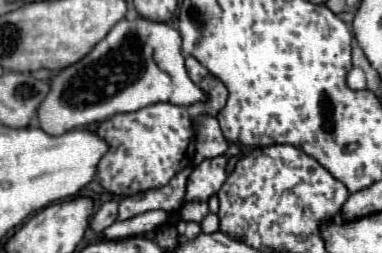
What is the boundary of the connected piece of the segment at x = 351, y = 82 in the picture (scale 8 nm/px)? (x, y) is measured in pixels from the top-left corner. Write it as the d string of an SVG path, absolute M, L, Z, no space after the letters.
M354 67L350 73L348 73L348 87L350 89L364 89L366 87L366 77L364 77L364 71Z

